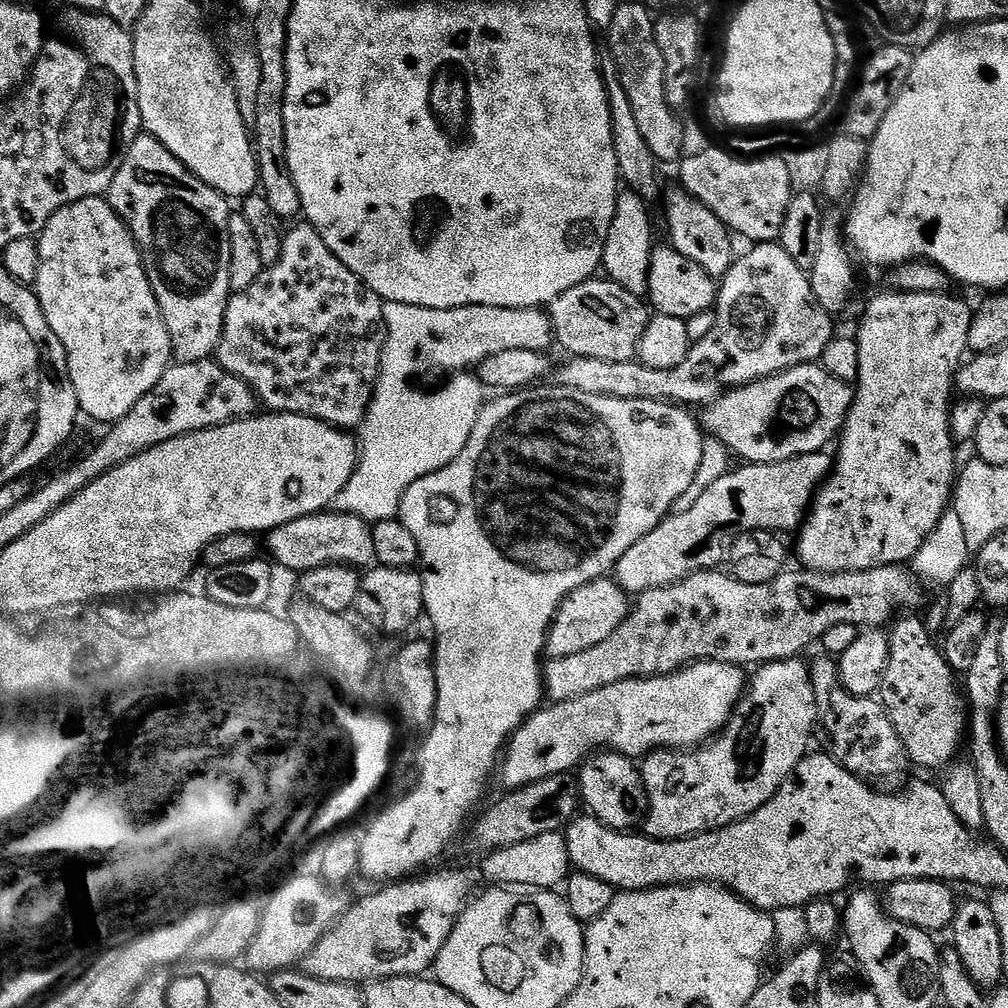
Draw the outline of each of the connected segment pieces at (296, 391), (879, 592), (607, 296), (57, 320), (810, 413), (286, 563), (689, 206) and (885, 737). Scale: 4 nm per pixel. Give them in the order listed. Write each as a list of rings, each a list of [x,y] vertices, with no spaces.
[[[307,222],[297,223],[295,226],[297,228],[287,229],[284,232],[284,241],[282,242],[282,254],[278,258],[278,262],[274,262],[274,266],[270,266],[269,268],[264,269],[264,273],[256,279],[254,282],[254,286],[250,286],[246,290],[242,290],[241,292],[233,292],[231,296],[228,298],[228,305],[226,306],[226,318],[224,319],[224,325],[222,326],[222,338],[220,339],[220,345],[216,347],[215,361],[225,368],[227,372],[230,374],[234,374],[238,378],[242,378],[242,382],[246,382],[246,386],[250,386],[250,390],[254,395],[256,395],[257,401],[261,405],[264,404],[269,413],[274,412],[289,412],[290,414],[302,414],[303,416],[309,416],[310,418],[318,418],[322,422],[326,422],[327,424],[332,424],[336,428],[342,428],[345,430],[356,430],[359,429],[360,425],[364,422],[364,416],[368,413],[368,407],[370,406],[370,402],[372,401],[372,395],[374,394],[374,390],[376,389],[376,383],[378,382],[378,378],[380,377],[380,363],[382,362],[382,350],[384,349],[384,305],[385,301],[380,299],[380,296],[374,290],[370,290],[368,287],[362,283],[358,277],[349,270],[348,267],[345,266],[343,262],[341,262],[338,257],[336,257],[333,252],[330,250],[330,246],[326,246],[326,242],[322,242],[322,238],[318,234],[318,230],[314,230],[311,224]]]
[[[891,564],[885,568],[871,568],[869,572],[810,572],[785,570],[778,578],[765,584],[738,582],[724,570],[695,572],[669,588],[655,588],[639,593],[637,602],[628,616],[598,646],[569,654],[566,658],[551,658],[543,665],[542,683],[547,699],[561,704],[582,694],[602,690],[614,682],[634,680],[645,676],[668,676],[683,669],[689,662],[716,660],[719,664],[759,666],[772,664],[775,660],[795,660],[803,648],[823,641],[826,630],[849,624],[861,630],[883,629],[893,623],[897,614],[912,614],[924,604],[925,585],[919,576],[907,567]]]
[[[593,278],[566,290],[566,294],[554,298],[554,302],[547,305],[546,311],[548,319],[552,321],[555,343],[561,344],[569,357],[602,358],[602,362],[630,362],[637,359],[636,351],[642,342],[642,334],[646,334],[650,319],[649,305],[641,297],[630,294],[630,290],[607,278]]]
[[[99,196],[82,198],[78,202],[68,204],[46,226],[41,230],[38,237],[40,249],[38,250],[38,278],[34,285],[36,297],[40,299],[42,310],[46,314],[46,322],[50,322],[50,330],[58,334],[62,346],[66,346],[66,358],[68,359],[68,369],[70,370],[70,382],[74,382],[74,394],[78,394],[78,406],[85,417],[97,420],[103,426],[111,426],[117,420],[126,418],[134,406],[138,406],[138,398],[142,398],[162,378],[162,374],[173,363],[172,343],[166,322],[162,318],[162,310],[158,306],[158,298],[154,298],[154,290],[148,281],[148,275],[144,269],[144,263],[140,257],[138,246],[130,234],[130,230],[122,222],[122,218],[108,204],[107,199]]]
[[[819,363],[803,364],[756,380],[745,388],[731,388],[703,409],[702,428],[711,439],[722,441],[733,457],[741,456],[741,461],[749,464],[782,462],[802,454],[825,451],[829,447],[827,444],[839,437],[853,403],[854,392],[849,385],[834,378]]]
[[[325,510],[294,518],[294,522],[286,522],[273,528],[267,533],[266,540],[269,552],[267,555],[277,565],[280,563],[286,571],[296,572],[295,574],[303,574],[331,564],[344,564],[357,570],[368,570],[376,564],[372,525],[361,516],[349,512]]]
[[[675,187],[669,192],[667,189],[662,196],[664,220],[668,223],[667,243],[674,250],[678,250],[678,254],[690,258],[690,262],[698,262],[698,266],[702,266],[706,274],[714,278],[724,277],[738,256],[738,251],[736,252],[735,246],[732,245],[733,233],[728,231],[728,227],[714,214],[714,210],[702,206],[702,202],[698,202],[698,198],[690,195],[684,187]]]
[[[832,658],[811,661],[812,685],[814,686],[814,702],[816,703],[816,723],[819,735],[824,735],[824,744],[827,755],[833,756],[846,770],[855,776],[869,782],[876,780],[896,780],[904,772],[904,767],[909,767],[910,761],[905,752],[894,726],[890,722],[883,703],[879,699],[866,696],[855,696],[845,690],[840,682],[840,669],[837,661]]]

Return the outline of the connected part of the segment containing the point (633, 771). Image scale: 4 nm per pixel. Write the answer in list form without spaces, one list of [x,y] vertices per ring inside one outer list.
[[[611,750],[597,751],[580,765],[578,783],[583,807],[608,828],[615,832],[632,832],[643,825],[648,814],[648,795],[640,777],[640,768],[633,757]]]

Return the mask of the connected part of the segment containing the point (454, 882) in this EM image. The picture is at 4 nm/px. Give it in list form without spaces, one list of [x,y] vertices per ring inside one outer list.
[[[452,868],[449,872],[436,872],[433,876],[423,876],[389,883],[381,887],[384,888],[381,892],[372,892],[369,896],[362,897],[357,904],[355,901],[333,924],[332,929],[317,942],[314,950],[310,950],[310,954],[304,957],[303,971],[326,982],[357,986],[395,976],[424,976],[427,968],[429,971],[435,965],[442,946],[446,946],[454,930],[457,918],[468,907],[477,888],[476,872],[472,868]]]

